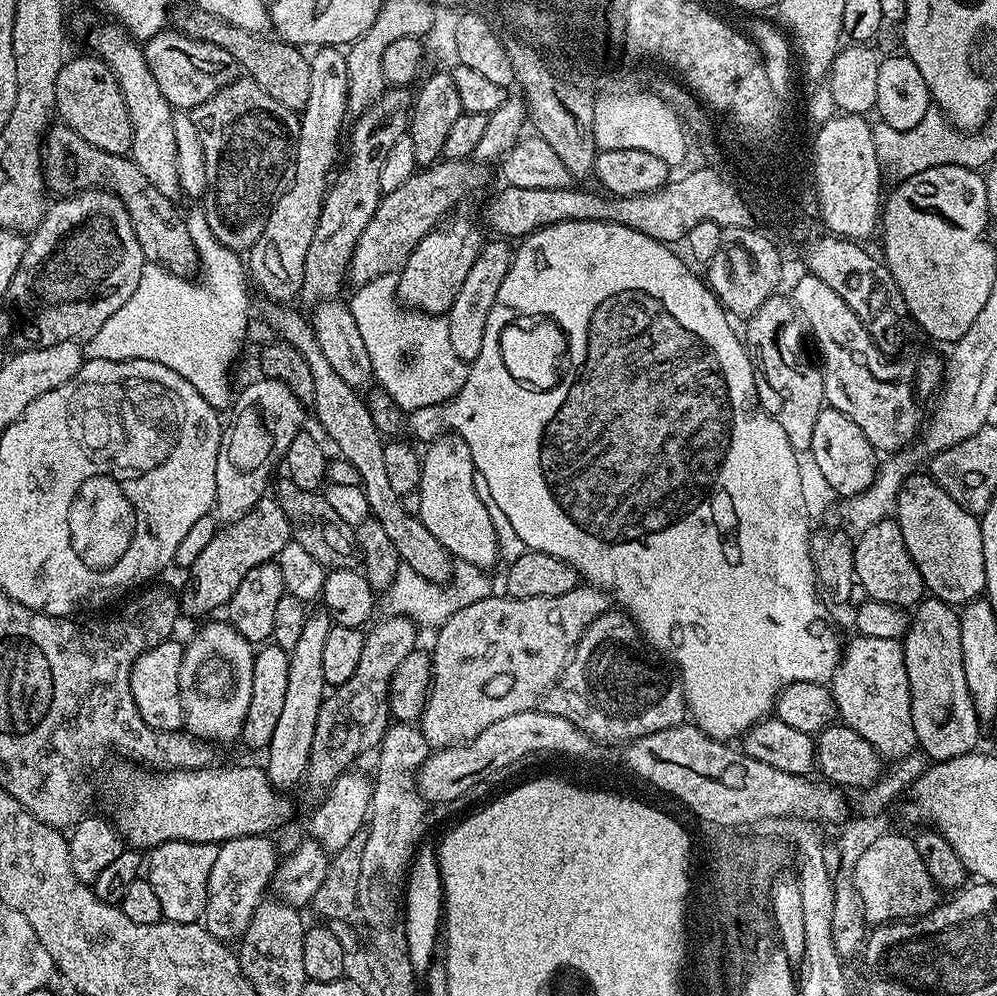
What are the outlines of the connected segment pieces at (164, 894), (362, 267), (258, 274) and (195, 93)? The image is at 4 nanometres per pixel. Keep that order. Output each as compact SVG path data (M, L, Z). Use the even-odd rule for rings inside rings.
M171 840L151 849L146 860L146 878L154 886L154 895L162 905L162 914L170 922L197 923L206 910L210 870L214 870L214 858L218 858L218 847L202 842Z
M444 158L435 164L421 167L413 176L406 178L398 190L383 193L378 210L374 210L374 216L370 222L366 222L366 230L362 230L362 236L354 246L348 267L351 283L353 280L353 285L356 286L369 284L379 276L399 273L420 239L436 227L438 222L443 221L463 196L470 195L475 188L480 188L487 182L488 168L487 163L472 158Z
M336 46L317 48L311 53L308 65L310 98L306 98L306 106L299 113L300 137L296 147L294 178L270 210L270 218L266 218L262 234L246 256L251 279L252 276L256 279L257 286L272 302L292 302L300 295L306 250L310 250L310 238L314 238L314 230L322 214L324 195L328 193L330 175L334 170L332 166L342 152L340 131L344 128L344 119L350 116L345 53Z
M165 30L154 34L154 38L143 41L142 47L146 66L150 66L150 74L154 74L166 102L170 102L176 110L197 108L219 88L226 87L238 76L234 58L226 54L226 50L190 38L179 30Z

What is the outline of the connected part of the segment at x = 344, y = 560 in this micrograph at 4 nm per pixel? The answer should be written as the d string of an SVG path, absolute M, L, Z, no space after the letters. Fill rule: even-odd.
M287 478L279 480L277 479L274 484L274 499L280 503L290 522L292 539L306 546L307 552L314 554L314 558L318 558L318 562L322 562L329 569L356 568L361 554L357 548L353 525L342 522L342 518L334 514L330 502L326 502L326 498L320 492L298 490L298 486L294 486L292 480Z

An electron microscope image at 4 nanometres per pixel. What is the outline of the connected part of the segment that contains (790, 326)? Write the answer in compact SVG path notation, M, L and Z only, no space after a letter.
M774 294L770 298L766 298L766 302L762 302L762 306L758 306L758 310L753 316L747 317L746 324L748 329L742 332L742 340L748 349L748 356L752 359L752 373L754 374L754 386L756 387L756 393L760 399L760 407L767 412L770 418L774 418L774 422L778 422L778 426L782 426L782 430L786 430L786 442L790 442L790 446L798 454L804 454L812 447L812 439L814 438L814 422L818 422L818 414L826 406L824 399L824 374L820 371L819 367L815 363L812 364L808 361L808 356L804 353L804 348L800 345L800 328L802 332L802 324L798 319L798 313L795 304L787 295L780 296L781 294Z

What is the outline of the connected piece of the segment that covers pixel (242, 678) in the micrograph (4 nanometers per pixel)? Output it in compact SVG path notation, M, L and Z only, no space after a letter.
M227 622L221 624L208 624L192 641L187 641L184 649L184 657L182 658L182 670L178 672L178 686L180 687L180 697L182 698L182 706L184 707L184 728L197 740L206 740L213 745L221 746L220 744L228 744L231 740L234 742L240 740L240 731L244 725L246 718L246 710L250 710L250 694L254 691L254 658L256 652L254 645L246 638L242 638L242 634L238 634L238 630L234 630L234 626Z

